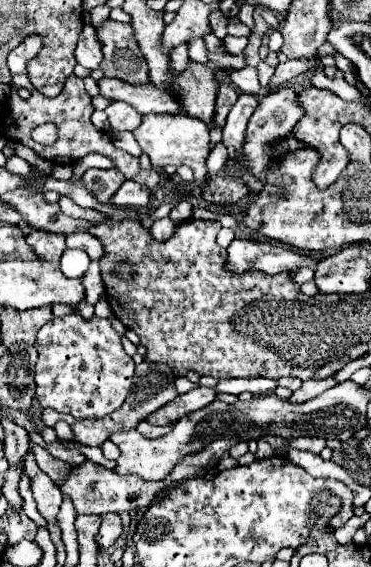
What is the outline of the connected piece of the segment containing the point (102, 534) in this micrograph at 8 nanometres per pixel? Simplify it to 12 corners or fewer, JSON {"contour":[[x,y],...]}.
{"contour":[[104,513],[96,535],[102,551],[108,551],[122,533],[116,513]]}

